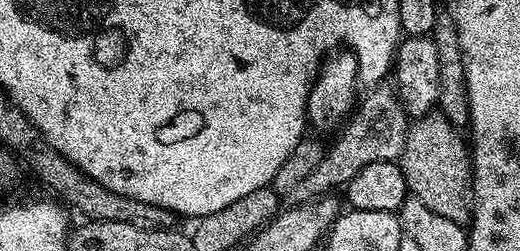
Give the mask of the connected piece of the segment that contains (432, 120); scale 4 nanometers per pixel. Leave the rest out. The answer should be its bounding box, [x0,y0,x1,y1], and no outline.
[398,110,475,225]

